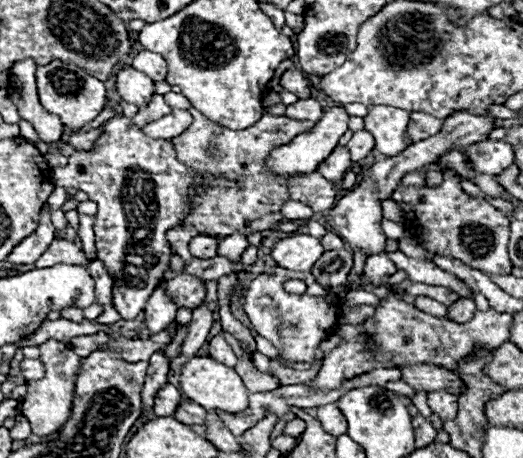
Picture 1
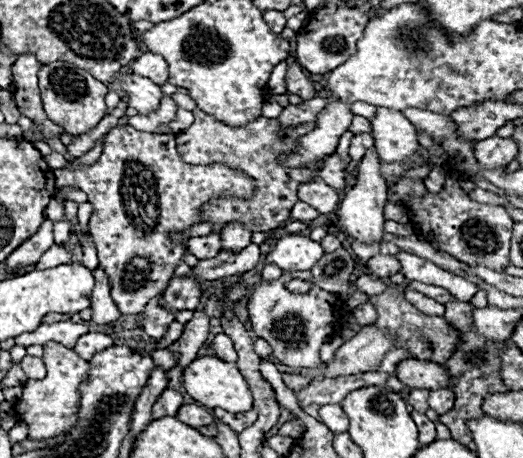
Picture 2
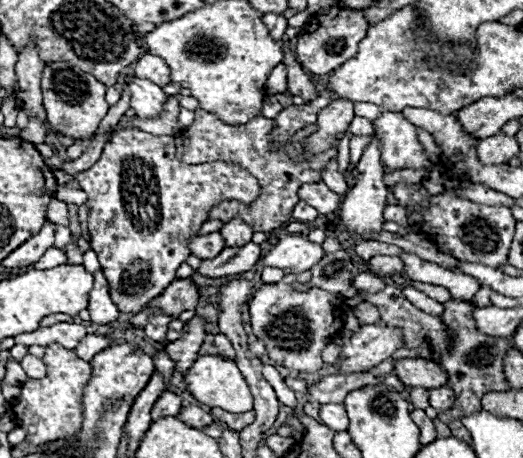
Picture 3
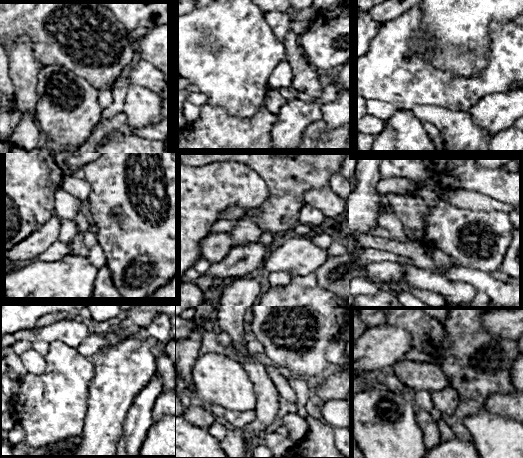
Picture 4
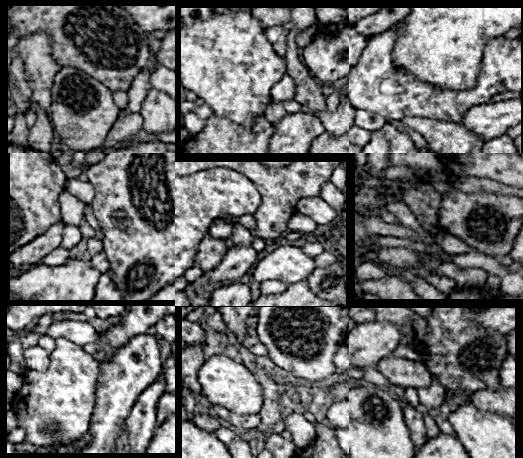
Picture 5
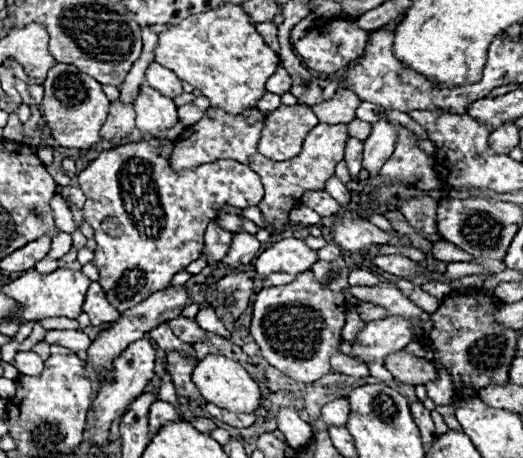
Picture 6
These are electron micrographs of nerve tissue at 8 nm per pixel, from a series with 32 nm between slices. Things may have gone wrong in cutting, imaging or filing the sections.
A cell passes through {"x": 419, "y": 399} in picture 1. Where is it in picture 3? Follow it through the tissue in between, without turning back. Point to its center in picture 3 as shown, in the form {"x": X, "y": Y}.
{"x": 420, "y": 398}

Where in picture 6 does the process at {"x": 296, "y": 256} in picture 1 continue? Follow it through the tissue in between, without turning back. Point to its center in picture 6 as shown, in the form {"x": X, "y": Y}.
{"x": 289, "y": 256}

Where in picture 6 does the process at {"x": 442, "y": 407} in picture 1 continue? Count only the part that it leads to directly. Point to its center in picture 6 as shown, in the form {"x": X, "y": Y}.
{"x": 442, "y": 392}

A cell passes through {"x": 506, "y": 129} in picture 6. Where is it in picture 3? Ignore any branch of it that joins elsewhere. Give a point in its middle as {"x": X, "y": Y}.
{"x": 497, "y": 150}

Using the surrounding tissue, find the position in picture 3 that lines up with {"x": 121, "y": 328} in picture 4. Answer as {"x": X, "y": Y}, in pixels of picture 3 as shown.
{"x": 120, "y": 331}

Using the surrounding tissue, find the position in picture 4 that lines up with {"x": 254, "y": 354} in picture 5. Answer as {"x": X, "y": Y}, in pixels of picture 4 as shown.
{"x": 249, "y": 351}

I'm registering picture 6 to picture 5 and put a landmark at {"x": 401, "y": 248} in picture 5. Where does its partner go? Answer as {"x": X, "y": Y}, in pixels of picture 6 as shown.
{"x": 395, "y": 255}

